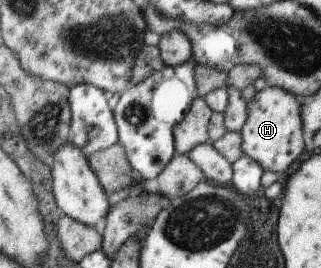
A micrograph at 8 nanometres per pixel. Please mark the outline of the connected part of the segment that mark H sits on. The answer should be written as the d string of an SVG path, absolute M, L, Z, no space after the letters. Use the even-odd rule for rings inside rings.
M266 85L256 92L249 100L247 118L240 130L243 155L257 162L263 172L275 172L281 178L281 173L289 168L305 146L301 134L302 112L303 104L299 104L295 94L283 90L283 87Z

